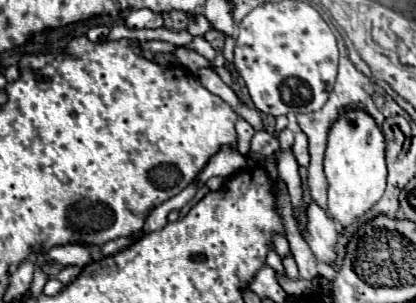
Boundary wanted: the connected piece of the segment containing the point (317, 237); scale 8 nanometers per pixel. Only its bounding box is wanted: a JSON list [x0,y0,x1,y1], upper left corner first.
[304,205,338,265]

